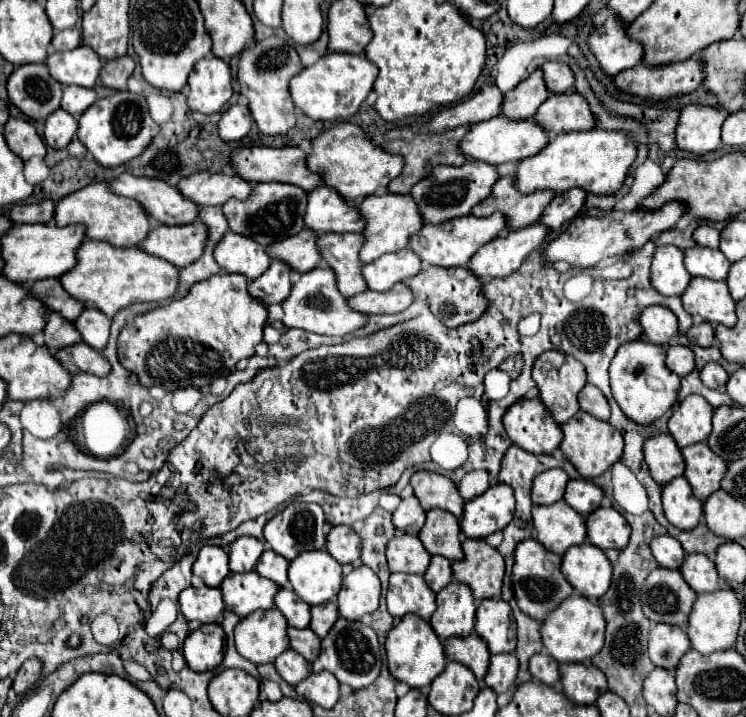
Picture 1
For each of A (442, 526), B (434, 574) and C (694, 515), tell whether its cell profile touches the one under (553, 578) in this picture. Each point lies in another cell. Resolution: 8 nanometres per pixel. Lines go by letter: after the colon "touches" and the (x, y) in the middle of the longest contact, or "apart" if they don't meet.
A: apart
B: apart
C: apart

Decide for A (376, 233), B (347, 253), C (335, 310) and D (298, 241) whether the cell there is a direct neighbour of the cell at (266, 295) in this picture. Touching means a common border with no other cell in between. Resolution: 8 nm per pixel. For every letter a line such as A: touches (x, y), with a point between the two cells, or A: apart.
A: apart
B: apart
C: touches (290, 290)
D: touches (287, 263)

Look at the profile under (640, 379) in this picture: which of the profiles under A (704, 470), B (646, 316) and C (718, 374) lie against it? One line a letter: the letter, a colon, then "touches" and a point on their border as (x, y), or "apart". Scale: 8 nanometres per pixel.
A: apart
B: touches (657, 344)
C: apart

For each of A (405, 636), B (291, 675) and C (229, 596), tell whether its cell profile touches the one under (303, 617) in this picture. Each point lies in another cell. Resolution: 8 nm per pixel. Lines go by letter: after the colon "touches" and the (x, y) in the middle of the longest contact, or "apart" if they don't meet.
A: apart
B: apart
C: touches (274, 597)

